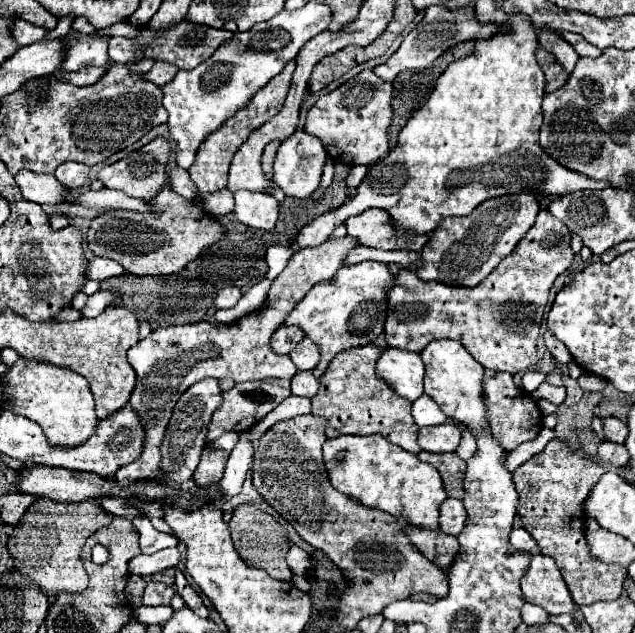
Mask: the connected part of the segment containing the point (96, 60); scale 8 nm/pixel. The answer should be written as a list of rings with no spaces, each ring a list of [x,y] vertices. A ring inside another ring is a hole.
[[[70,33],[76,37],[70,51],[64,55],[62,69],[78,71],[82,67],[104,67],[108,63],[108,39],[92,39],[80,33]]]

